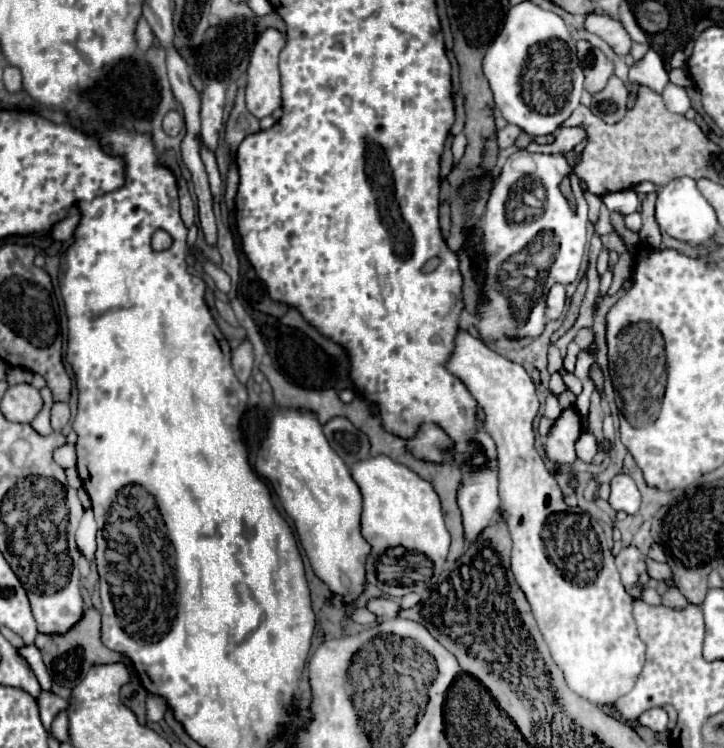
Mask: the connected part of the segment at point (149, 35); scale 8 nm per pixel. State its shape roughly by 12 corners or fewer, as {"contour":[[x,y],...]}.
{"contour":[[145,18],[137,24],[137,44],[143,52],[153,46],[153,30]]}

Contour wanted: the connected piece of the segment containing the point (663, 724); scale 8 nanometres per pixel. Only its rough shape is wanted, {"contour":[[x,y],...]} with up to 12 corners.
{"contour":[[653,708],[639,718],[639,724],[653,732],[665,732],[667,712]]}

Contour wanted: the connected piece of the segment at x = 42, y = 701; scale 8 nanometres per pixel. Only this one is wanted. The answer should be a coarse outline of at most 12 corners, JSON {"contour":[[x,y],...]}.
{"contour":[[41,690],[37,702],[47,730],[53,718],[69,707],[53,692]]}

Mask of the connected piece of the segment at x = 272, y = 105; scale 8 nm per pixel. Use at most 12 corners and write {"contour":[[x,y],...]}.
{"contour":[[265,30],[253,48],[245,102],[255,118],[281,106],[285,36]]}

